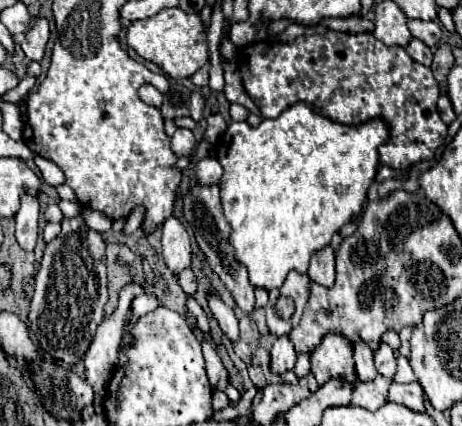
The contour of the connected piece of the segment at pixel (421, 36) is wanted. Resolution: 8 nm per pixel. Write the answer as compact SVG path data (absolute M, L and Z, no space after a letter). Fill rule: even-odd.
M409 19L407 21L409 31L415 39L423 41L427 47L435 47L439 37L441 37L441 27L437 21L419 21L419 19Z

